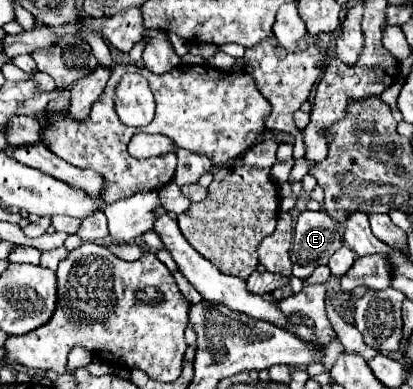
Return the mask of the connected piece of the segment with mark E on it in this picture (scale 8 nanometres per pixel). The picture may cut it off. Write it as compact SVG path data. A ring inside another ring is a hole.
M323 210L301 212L295 222L291 248L293 276L301 280L311 276L311 272L321 264L327 264L331 254L341 246L343 242L337 222L333 222Z

